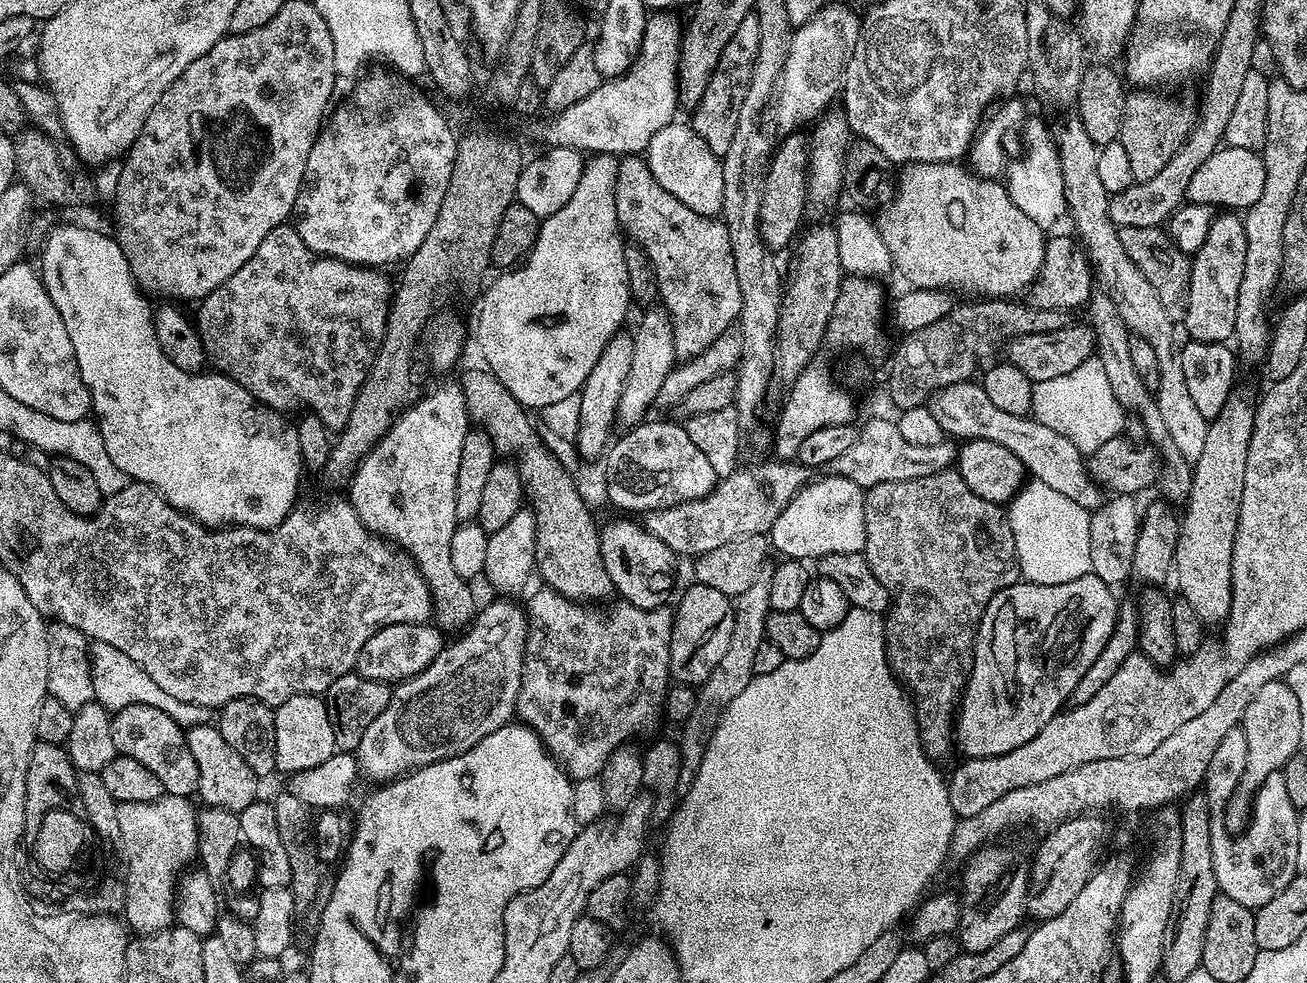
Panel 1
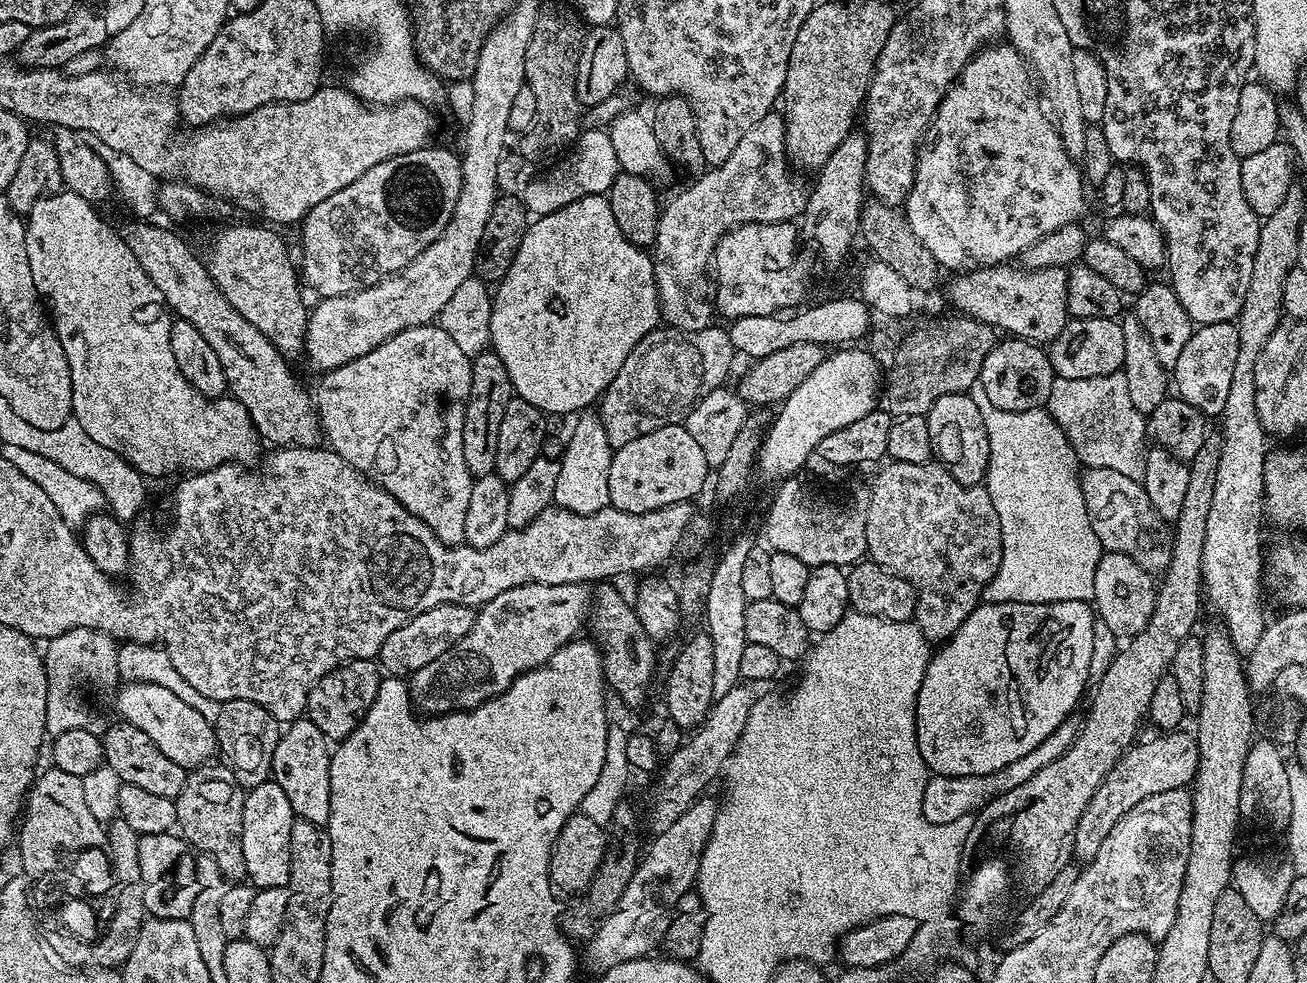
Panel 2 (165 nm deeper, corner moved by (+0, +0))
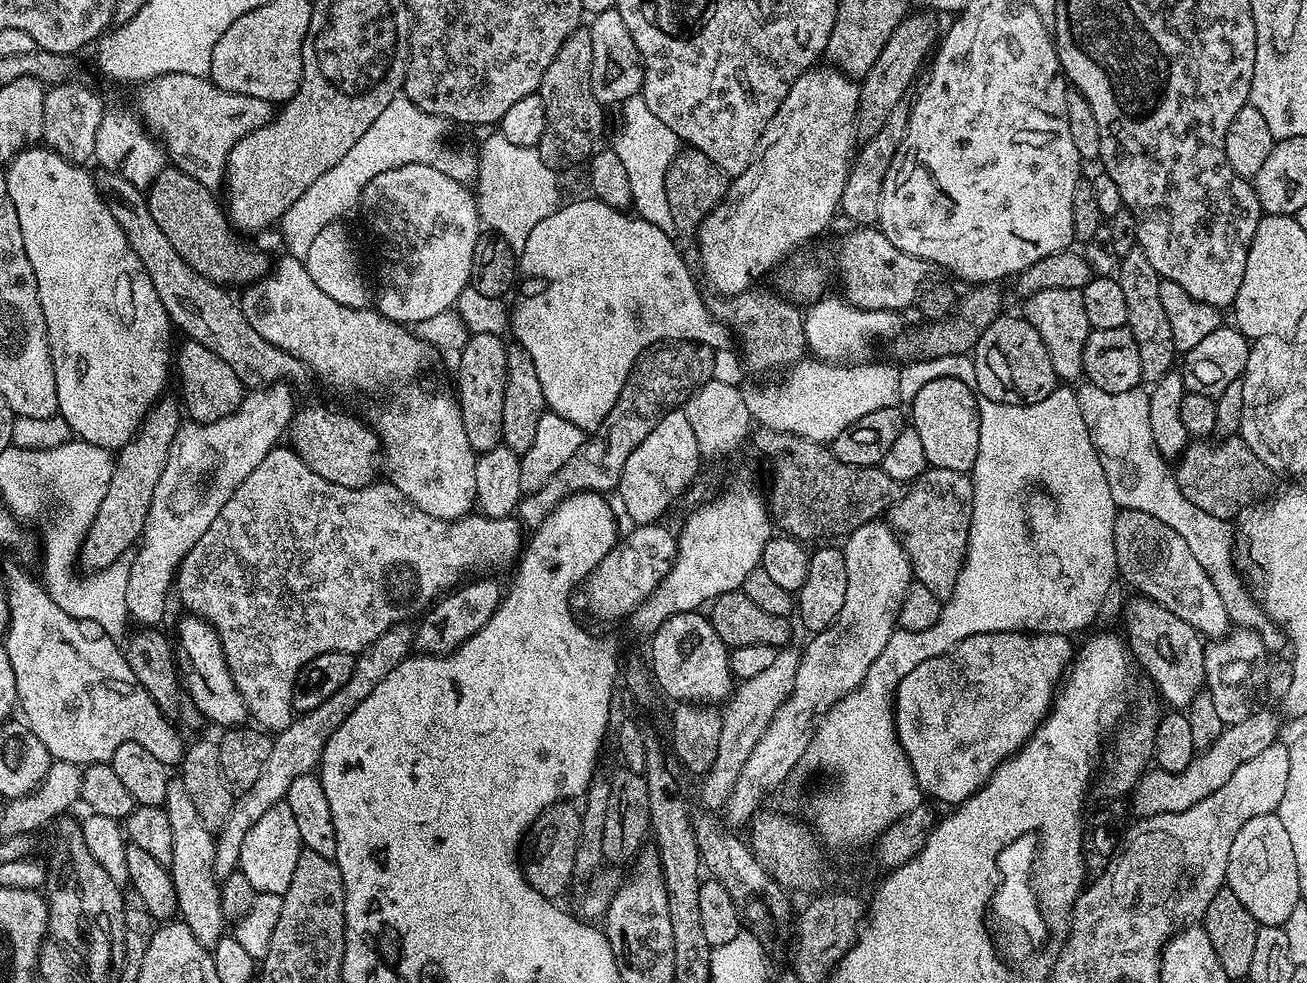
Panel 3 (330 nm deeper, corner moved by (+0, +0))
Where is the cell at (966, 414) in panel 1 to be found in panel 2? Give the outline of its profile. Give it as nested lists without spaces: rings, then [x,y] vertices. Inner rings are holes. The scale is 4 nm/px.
[[[1085,467],[1080,485],[1082,498],[1086,498],[1086,514],[1090,514],[1090,526],[1094,526],[1101,549],[1105,553],[1129,556],[1127,559],[1131,563],[1147,572],[1163,573],[1171,562],[1174,536],[1166,521],[1158,515],[1154,506],[1150,506],[1143,483],[1116,470]]]

